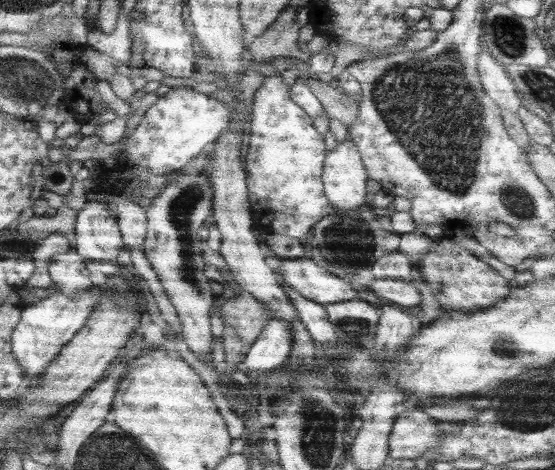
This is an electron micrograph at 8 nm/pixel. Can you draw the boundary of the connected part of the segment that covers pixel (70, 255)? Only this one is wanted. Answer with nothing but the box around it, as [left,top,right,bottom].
[48,249,92,298]

